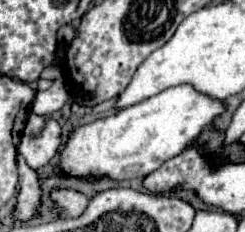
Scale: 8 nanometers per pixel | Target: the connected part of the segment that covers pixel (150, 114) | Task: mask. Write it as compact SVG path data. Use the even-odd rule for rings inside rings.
M191 84L167 88L113 116L75 128L61 152L59 168L69 176L107 176L113 180L145 178L163 162L187 150L191 142L197 140L199 134L225 110L227 104L223 100L201 94Z

